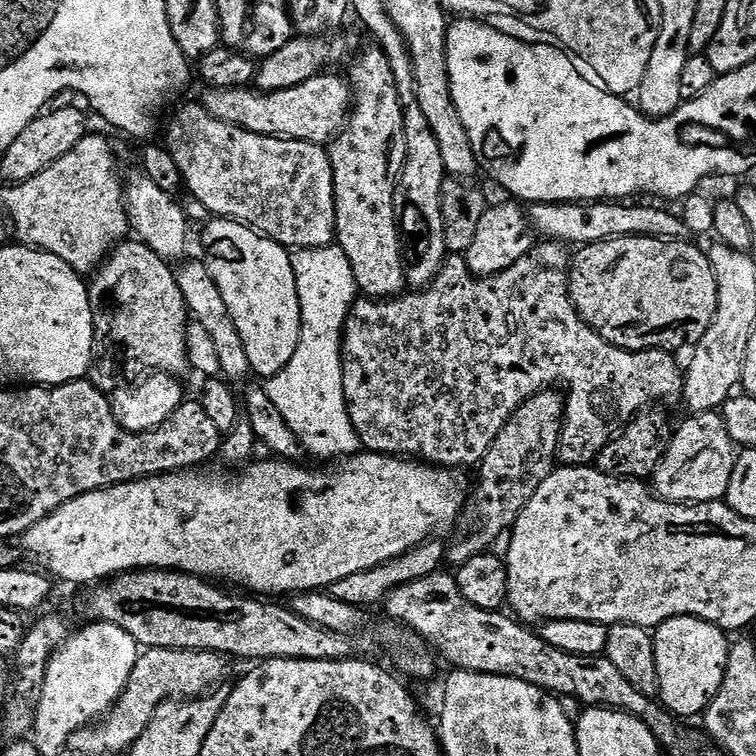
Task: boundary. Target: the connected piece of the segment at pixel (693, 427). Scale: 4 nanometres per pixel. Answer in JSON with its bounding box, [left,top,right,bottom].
[650,411,738,504]

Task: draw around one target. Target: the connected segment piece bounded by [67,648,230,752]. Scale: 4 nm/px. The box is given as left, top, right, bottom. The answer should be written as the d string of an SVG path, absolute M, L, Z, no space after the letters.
M149 648L141 651L123 694L107 715L108 722L75 731L68 739L67 749L88 750L94 742L112 742L116 752L131 749L133 742L145 732L146 726L150 726L150 718L154 718L154 710L158 710L158 706L177 698L207 696L219 689L216 687L228 676L228 664L229 657L219 652L187 652L181 648Z

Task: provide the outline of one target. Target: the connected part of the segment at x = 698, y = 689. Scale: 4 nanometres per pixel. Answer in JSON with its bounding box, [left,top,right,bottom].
[655,616,729,717]

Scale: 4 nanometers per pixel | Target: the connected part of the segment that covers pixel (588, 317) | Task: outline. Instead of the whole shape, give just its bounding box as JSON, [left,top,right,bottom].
[568,236,718,353]

